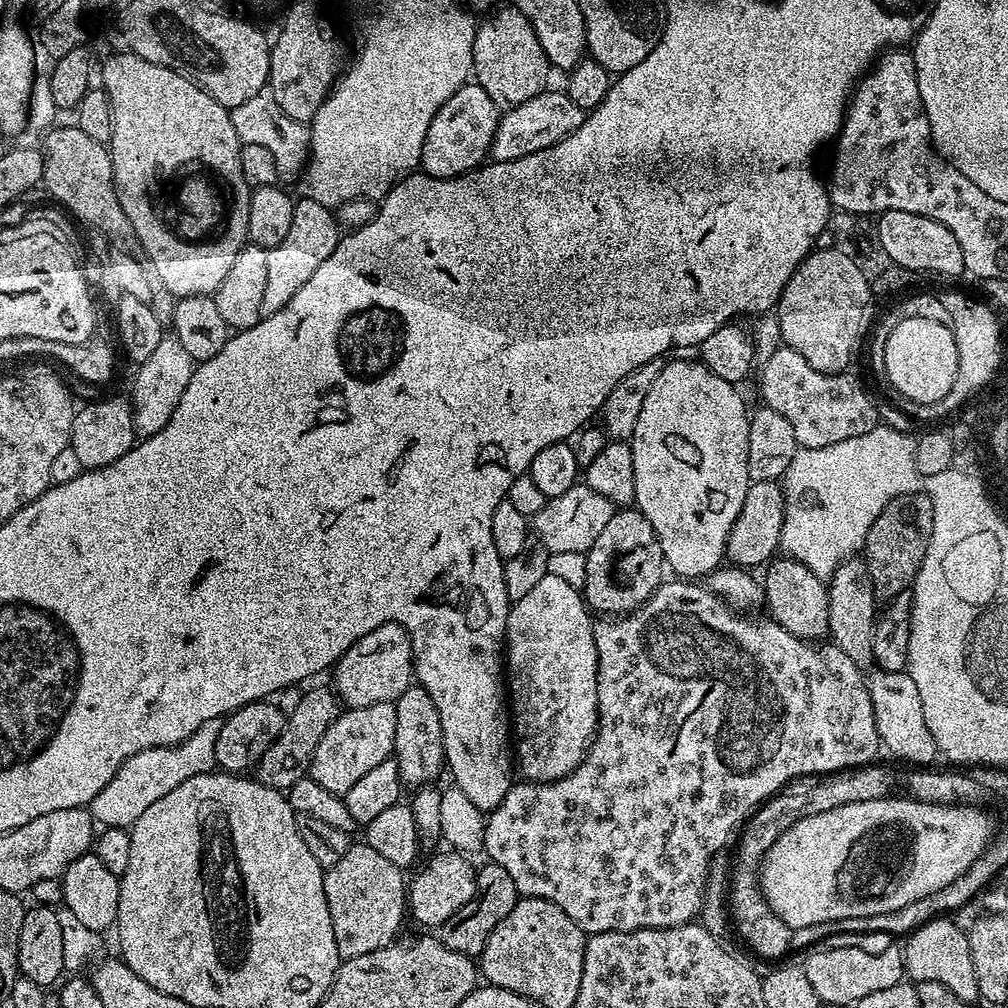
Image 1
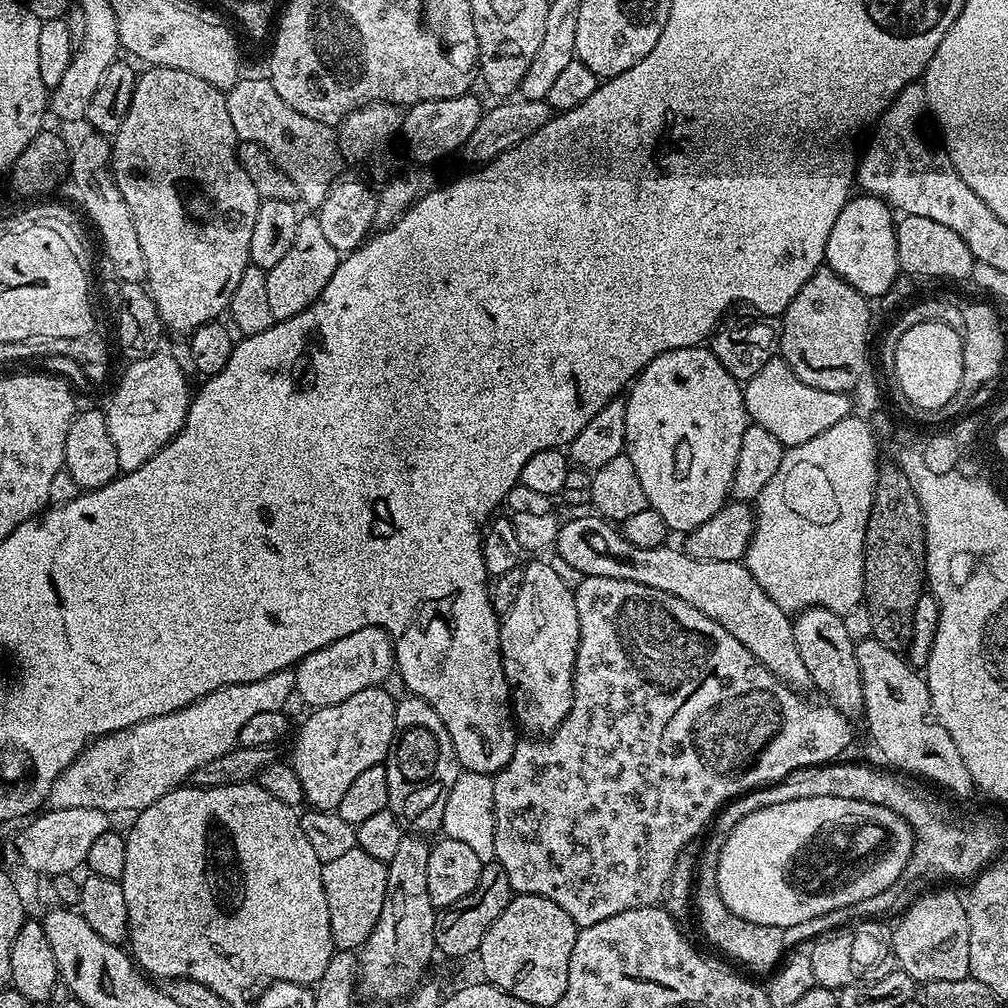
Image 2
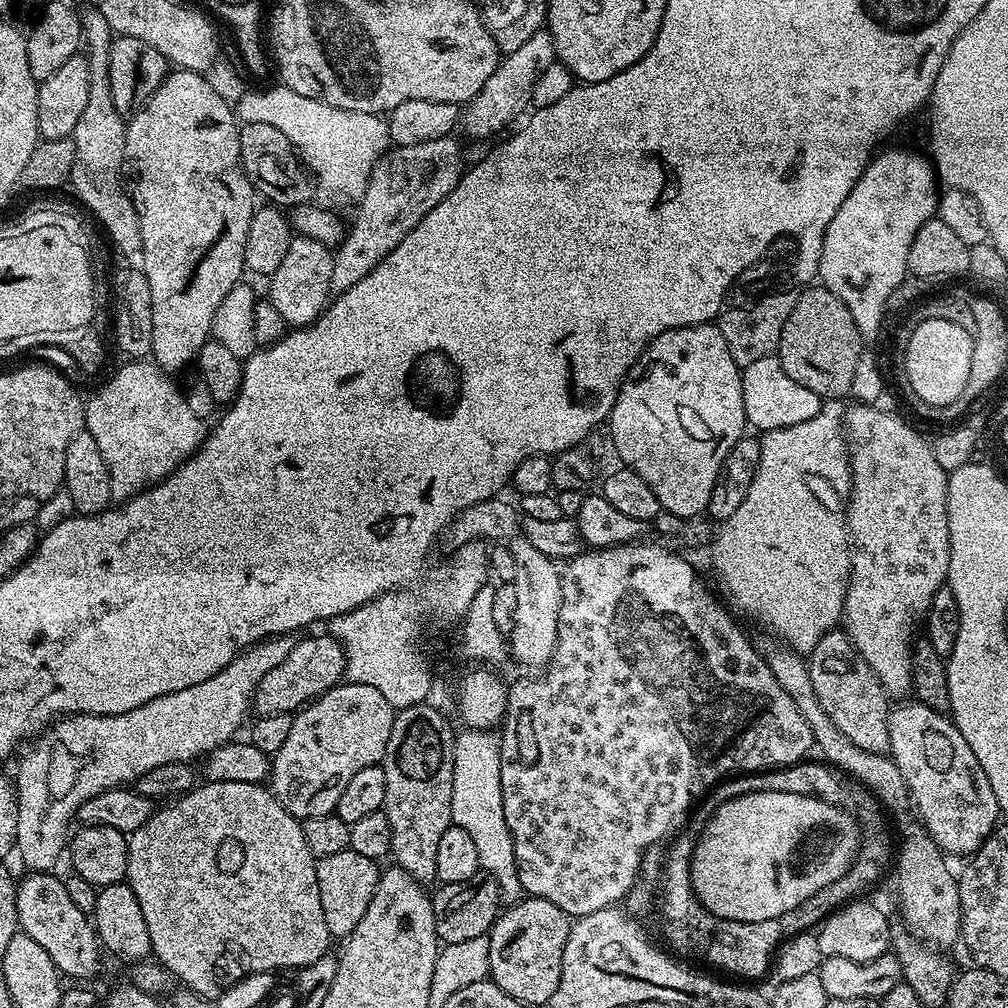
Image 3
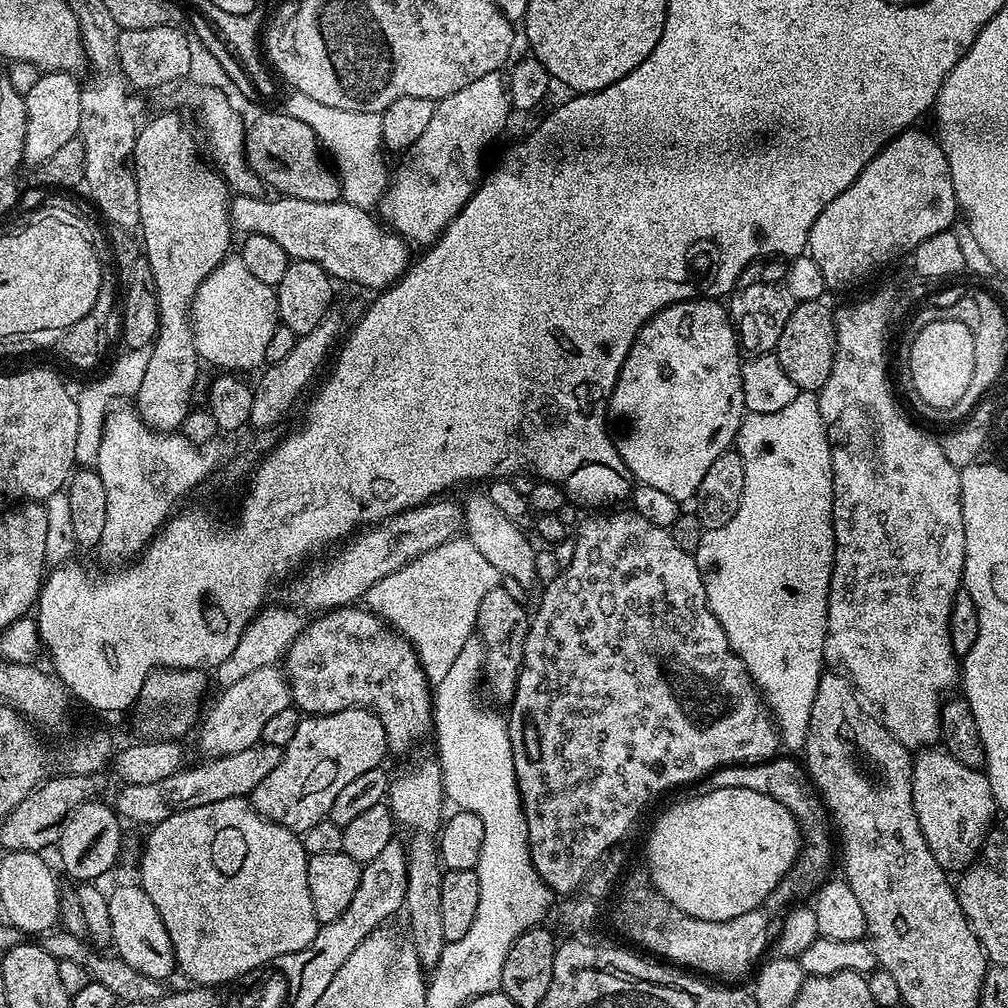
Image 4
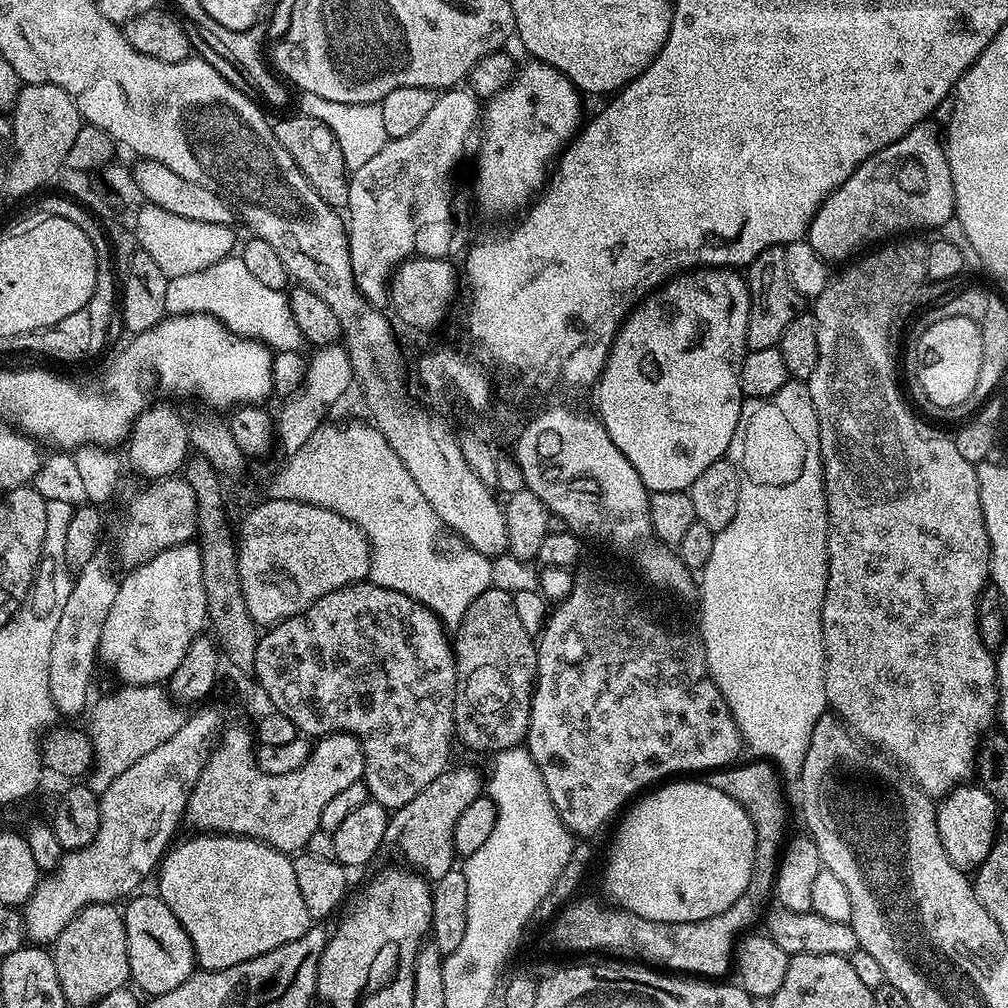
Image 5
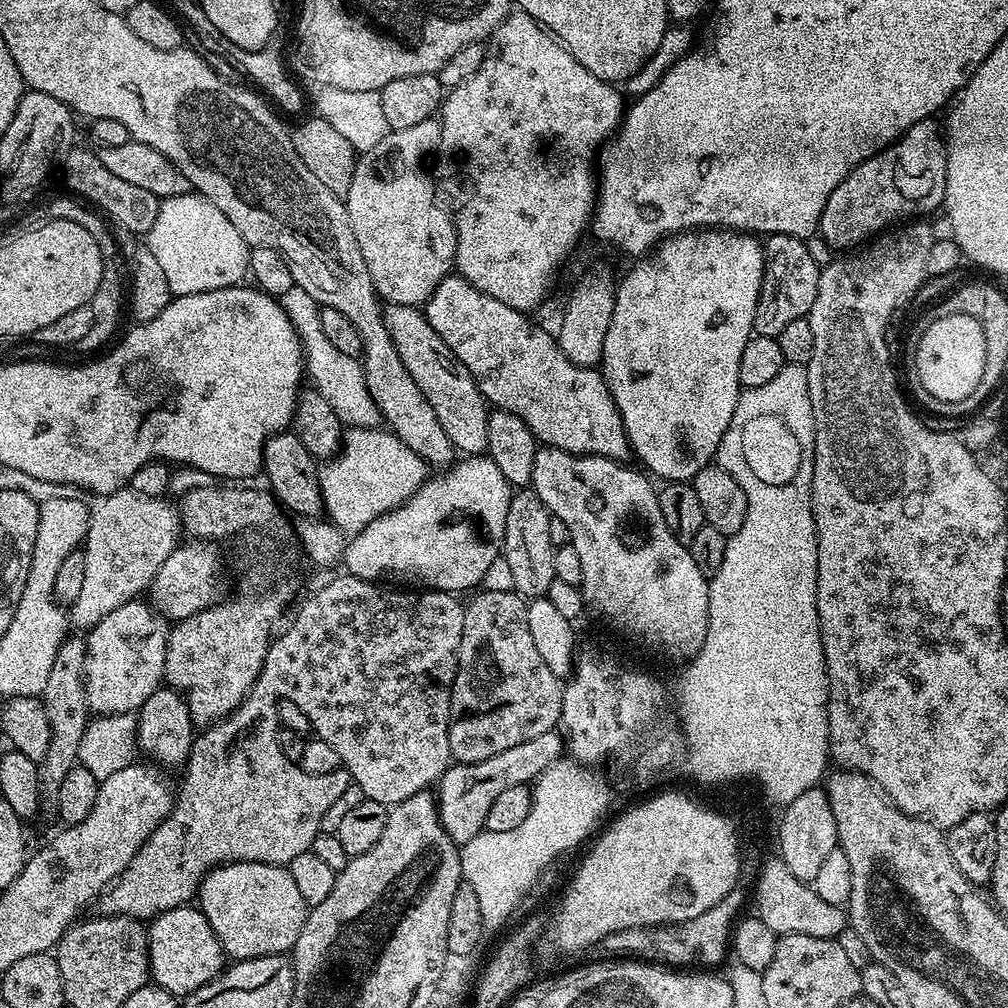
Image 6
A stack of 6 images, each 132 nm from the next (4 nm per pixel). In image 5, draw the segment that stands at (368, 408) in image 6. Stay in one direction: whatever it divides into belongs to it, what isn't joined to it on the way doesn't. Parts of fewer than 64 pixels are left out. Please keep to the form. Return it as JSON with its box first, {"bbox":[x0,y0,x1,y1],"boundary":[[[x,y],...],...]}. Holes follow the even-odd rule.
{"bbox":[166,254,302,352],"boundary":[[[233,254],[214,262],[214,266],[206,266],[206,270],[198,270],[194,274],[171,277],[166,288],[166,308],[169,315],[186,313],[217,316],[236,336],[247,336],[249,340],[259,340],[276,352],[295,352],[301,347],[302,337],[298,330],[298,322],[294,322],[294,314],[290,312],[288,292],[269,290],[263,282],[258,282],[250,270],[246,270],[246,262],[238,254]]]}

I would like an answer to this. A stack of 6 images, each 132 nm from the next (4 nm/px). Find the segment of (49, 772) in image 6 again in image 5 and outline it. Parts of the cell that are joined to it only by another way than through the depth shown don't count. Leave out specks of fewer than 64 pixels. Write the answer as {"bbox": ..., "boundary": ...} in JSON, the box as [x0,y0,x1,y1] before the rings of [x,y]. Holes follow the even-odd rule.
{"bbox":[50,552,118,717],"boundary":[[[97,552],[80,572],[75,573],[70,598],[66,598],[62,618],[50,646],[50,694],[61,717],[76,716],[90,704],[88,691],[92,688],[96,664],[98,668],[102,626],[106,624],[110,606],[114,606],[114,594],[118,594],[118,575],[112,569],[112,560],[106,552]]]}

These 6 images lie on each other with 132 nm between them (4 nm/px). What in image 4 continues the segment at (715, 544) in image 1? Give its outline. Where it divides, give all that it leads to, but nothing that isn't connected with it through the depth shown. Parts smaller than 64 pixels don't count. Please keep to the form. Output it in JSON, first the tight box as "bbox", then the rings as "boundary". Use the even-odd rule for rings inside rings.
{"bbox":[608,299,746,502],"boundary":[[[719,299],[683,300],[677,304],[666,306],[646,321],[626,354],[626,362],[622,362],[622,370],[616,379],[612,396],[608,399],[608,427],[612,445],[618,450],[622,462],[626,462],[626,466],[631,470],[633,481],[646,486],[654,486],[654,490],[662,490],[665,494],[670,494],[670,498],[681,502],[691,501],[695,497],[702,477],[706,475],[706,470],[710,470],[710,466],[714,462],[714,458],[718,458],[718,454],[727,452],[733,447],[740,423],[744,421],[746,409],[742,398],[741,363],[742,349],[736,339],[736,329],[732,326],[727,307]]]}

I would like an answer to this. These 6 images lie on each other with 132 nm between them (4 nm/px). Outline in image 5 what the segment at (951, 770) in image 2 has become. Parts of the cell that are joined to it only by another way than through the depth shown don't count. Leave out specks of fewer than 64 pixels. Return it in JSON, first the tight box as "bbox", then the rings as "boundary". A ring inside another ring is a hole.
{"bbox":[936,783,998,870],"boundary":[[[979,783],[958,784],[936,804],[936,825],[938,838],[942,838],[942,846],[946,849],[946,858],[950,858],[954,866],[975,870],[990,854],[992,843],[996,841],[998,827],[996,799],[986,789],[981,788]]]}

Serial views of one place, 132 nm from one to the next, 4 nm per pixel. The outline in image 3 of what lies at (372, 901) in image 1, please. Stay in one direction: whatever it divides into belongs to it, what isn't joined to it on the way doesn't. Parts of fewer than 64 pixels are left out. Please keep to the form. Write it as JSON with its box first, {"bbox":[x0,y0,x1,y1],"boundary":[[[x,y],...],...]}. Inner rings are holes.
{"bbox":[317,847,381,938],"boundary":[[[350,847],[338,854],[330,854],[330,858],[317,860],[318,894],[322,897],[322,915],[326,917],[329,937],[346,938],[354,926],[362,922],[362,914],[366,914],[366,906],[370,906],[370,898],[374,898],[381,871],[377,861],[358,854]]]}

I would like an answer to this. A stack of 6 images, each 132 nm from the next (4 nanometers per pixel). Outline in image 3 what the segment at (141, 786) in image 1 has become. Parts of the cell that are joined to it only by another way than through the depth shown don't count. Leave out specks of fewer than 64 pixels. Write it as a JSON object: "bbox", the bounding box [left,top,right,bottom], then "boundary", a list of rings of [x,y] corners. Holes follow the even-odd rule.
{"bbox":[14,634,297,872],"boundary":[[[292,634],[282,636],[269,636],[267,640],[262,640],[258,644],[253,644],[250,648],[245,648],[239,656],[235,656],[228,665],[222,670],[218,670],[218,674],[214,674],[214,678],[206,678],[206,682],[198,682],[198,686],[186,686],[186,690],[178,690],[177,692],[167,692],[153,700],[147,700],[142,706],[134,706],[134,710],[126,710],[126,714],[114,714],[113,716],[86,716],[83,714],[68,714],[63,718],[57,719],[47,730],[40,733],[23,749],[24,757],[20,760],[20,765],[16,768],[16,780],[14,776],[14,787],[16,790],[16,805],[18,806],[18,834],[16,835],[15,851],[20,852],[20,860],[25,864],[28,872],[52,872],[55,869],[56,859],[60,856],[60,851],[66,848],[66,833],[69,831],[68,819],[71,821],[76,815],[76,811],[82,806],[82,802],[86,802],[90,798],[94,798],[94,794],[102,794],[108,788],[123,788],[132,786],[140,776],[145,775],[148,770],[152,770],[156,766],[163,766],[167,763],[176,761],[195,761],[197,758],[203,758],[209,752],[214,751],[218,746],[229,743],[233,739],[232,736],[240,728],[240,723],[244,719],[247,721],[252,708],[252,698],[256,694],[258,682],[270,674],[270,670],[274,670],[274,666],[278,666],[278,662],[282,662],[282,658],[286,658],[286,654],[290,654],[290,650],[294,650],[297,637]]]}

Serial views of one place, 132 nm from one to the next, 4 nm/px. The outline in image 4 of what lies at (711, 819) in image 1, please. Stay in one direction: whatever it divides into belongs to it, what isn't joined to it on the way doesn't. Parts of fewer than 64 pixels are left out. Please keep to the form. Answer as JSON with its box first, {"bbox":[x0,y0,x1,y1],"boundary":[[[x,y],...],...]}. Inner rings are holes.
{"bbox":[507,510,781,894],"boundary":[[[612,510],[609,516],[588,514],[574,529],[576,545],[572,557],[561,567],[560,573],[543,585],[540,605],[531,613],[524,657],[518,674],[516,692],[512,695],[510,711],[507,713],[508,737],[514,758],[516,781],[520,787],[520,799],[524,805],[524,821],[528,827],[528,848],[532,851],[532,865],[542,878],[542,882],[553,893],[571,894],[591,874],[602,854],[621,843],[620,839],[632,828],[632,823],[640,816],[640,811],[655,796],[680,788],[691,780],[699,781],[718,768],[734,764],[761,764],[777,755],[776,747],[781,747],[780,733],[776,721],[772,719],[761,693],[746,670],[742,658],[732,651],[726,638],[726,630],[714,618],[706,598],[706,586],[696,565],[696,557],[682,550],[674,542],[671,531],[653,526],[636,512]]]}

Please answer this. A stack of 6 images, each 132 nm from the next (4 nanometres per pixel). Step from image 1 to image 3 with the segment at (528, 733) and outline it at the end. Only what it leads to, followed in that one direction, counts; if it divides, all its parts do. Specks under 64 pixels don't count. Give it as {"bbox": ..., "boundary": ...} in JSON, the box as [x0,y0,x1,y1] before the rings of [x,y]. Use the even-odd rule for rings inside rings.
{"bbox":[506,538,562,670],"boundary":[[[516,538],[510,544],[517,574],[514,581],[518,594],[518,606],[514,606],[514,622],[510,626],[510,635],[506,643],[511,659],[517,660],[524,668],[540,670],[547,665],[556,645],[558,626],[558,606],[562,606],[561,569],[557,561],[541,554],[535,546],[530,546],[523,538]]]}

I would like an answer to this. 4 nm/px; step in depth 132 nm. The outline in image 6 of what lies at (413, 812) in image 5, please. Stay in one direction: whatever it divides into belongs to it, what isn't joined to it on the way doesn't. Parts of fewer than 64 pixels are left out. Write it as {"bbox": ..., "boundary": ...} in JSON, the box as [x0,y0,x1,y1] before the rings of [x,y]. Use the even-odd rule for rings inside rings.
{"bbox":[438,730,566,846],"boundary":[[[553,730],[538,734],[538,738],[530,738],[530,742],[518,742],[518,746],[510,746],[510,750],[502,750],[502,754],[494,754],[494,758],[486,758],[482,762],[453,763],[438,781],[440,821],[446,834],[450,834],[457,846],[470,842],[470,838],[485,831],[486,814],[490,814],[490,806],[494,806],[494,798],[498,798],[502,790],[535,781],[555,760],[561,759],[565,752],[566,741],[563,735]]]}

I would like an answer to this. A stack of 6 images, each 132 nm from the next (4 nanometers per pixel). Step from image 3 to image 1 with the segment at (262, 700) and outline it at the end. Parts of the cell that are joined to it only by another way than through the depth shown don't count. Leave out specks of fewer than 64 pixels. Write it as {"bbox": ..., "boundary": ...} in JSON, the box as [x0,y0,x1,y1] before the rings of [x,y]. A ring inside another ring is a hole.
{"bbox":[331,624,414,708],"boundary":[[[383,624],[370,630],[370,634],[358,638],[358,642],[354,642],[354,646],[342,654],[331,676],[331,683],[341,705],[365,708],[378,702],[393,703],[414,684],[412,643],[408,631],[401,624]]]}

